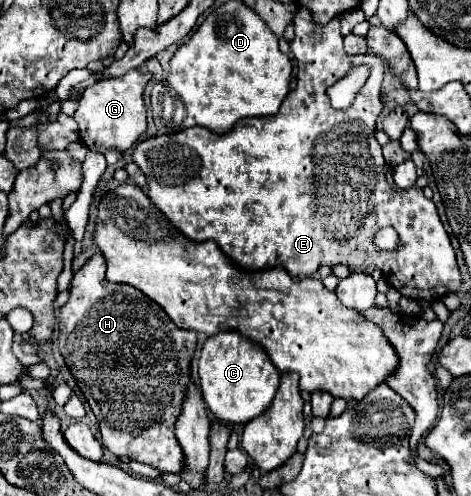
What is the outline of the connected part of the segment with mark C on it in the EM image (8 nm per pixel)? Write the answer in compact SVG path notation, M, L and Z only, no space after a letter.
M222 331L206 339L198 361L198 377L208 411L212 411L214 417L224 423L248 423L252 417L264 413L280 383L280 371L274 367L274 363L270 363L266 351L262 351L262 347L258 347L254 341L238 335L238 331Z

